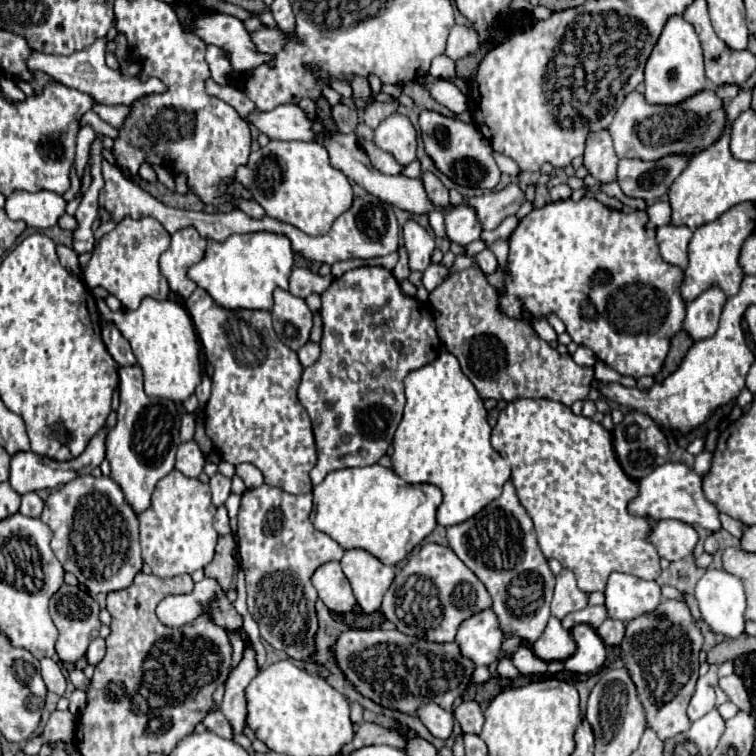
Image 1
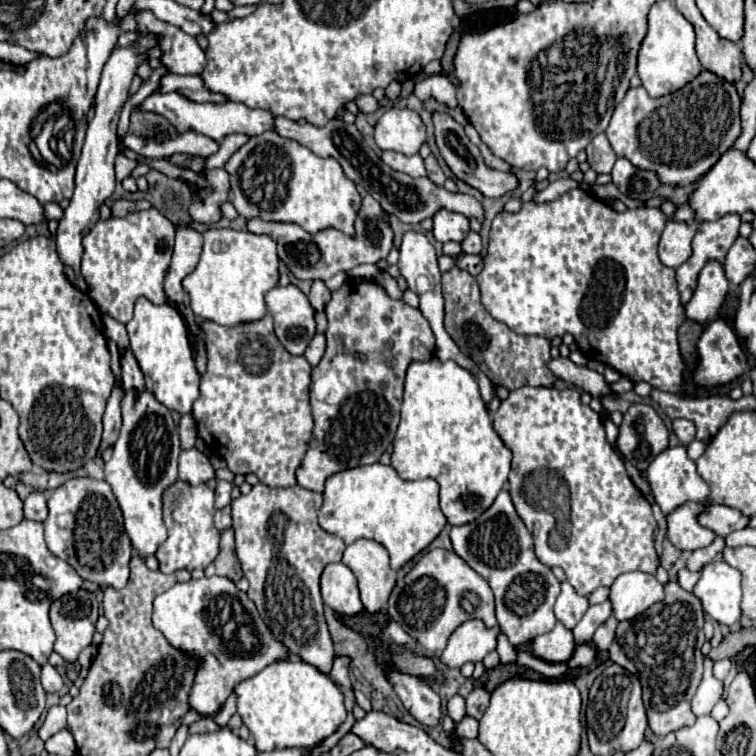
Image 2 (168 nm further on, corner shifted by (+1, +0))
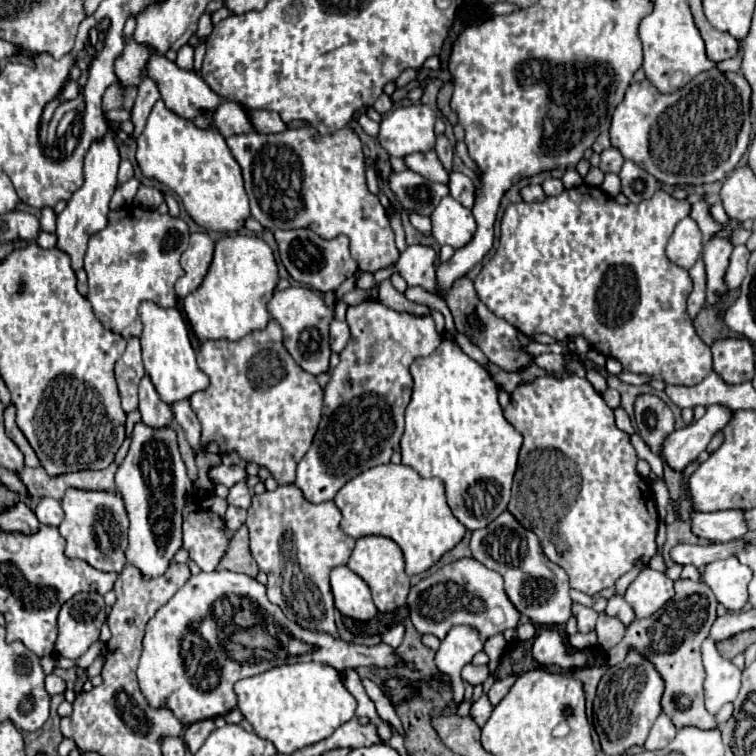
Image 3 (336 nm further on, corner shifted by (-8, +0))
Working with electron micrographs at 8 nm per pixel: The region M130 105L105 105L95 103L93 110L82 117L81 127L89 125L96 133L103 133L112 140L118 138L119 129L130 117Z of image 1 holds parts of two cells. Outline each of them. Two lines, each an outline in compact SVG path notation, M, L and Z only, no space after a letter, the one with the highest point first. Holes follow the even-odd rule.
M95 103L93 107L95 114L116 129L122 128L124 122L130 117L130 105L105 105Z
M93 110L88 111L88 113L82 117L81 127L84 127L84 125L91 126L96 133L103 133L103 135L109 136L112 140L118 138L119 129L110 126L107 122L103 122Z

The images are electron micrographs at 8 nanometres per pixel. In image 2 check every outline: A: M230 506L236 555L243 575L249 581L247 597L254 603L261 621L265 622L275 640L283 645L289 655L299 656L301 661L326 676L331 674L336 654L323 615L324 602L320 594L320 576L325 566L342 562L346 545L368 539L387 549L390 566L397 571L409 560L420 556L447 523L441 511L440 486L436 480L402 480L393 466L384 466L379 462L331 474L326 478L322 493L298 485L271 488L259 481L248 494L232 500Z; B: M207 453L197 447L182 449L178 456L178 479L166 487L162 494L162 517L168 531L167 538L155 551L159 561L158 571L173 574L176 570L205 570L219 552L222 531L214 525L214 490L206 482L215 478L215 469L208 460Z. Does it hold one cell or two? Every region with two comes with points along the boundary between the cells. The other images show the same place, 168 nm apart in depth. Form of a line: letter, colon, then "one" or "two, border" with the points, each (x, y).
A: two, border (322, 493), (322, 501), (317, 510), (317, 522), (326, 531), (336, 535), (345, 545)
B: two, border (178, 479), (183, 479), (193, 484), (205, 483)

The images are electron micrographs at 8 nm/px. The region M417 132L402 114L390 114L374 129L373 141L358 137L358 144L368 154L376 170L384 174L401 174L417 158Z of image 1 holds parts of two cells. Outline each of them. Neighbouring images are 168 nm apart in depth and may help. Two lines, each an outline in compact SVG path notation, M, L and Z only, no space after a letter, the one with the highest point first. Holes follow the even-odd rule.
M390 114L374 129L373 144L394 155L396 161L405 167L417 158L417 132L408 119L402 114Z
M358 137L358 144L360 144L368 154L376 170L389 175L401 174L402 170L404 170L405 166L397 162L394 155L386 153L385 150L378 148L376 144L373 144L373 141L367 142L363 138Z

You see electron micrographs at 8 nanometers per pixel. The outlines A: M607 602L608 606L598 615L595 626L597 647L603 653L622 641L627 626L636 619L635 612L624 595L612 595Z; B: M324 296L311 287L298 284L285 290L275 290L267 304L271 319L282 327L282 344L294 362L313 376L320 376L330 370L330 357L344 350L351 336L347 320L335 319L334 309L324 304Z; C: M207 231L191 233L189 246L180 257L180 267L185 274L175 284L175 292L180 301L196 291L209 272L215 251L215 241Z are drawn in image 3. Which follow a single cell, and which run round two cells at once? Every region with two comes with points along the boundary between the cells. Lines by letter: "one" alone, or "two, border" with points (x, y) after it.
A: two, border (605, 610), (610, 615), (615, 616), (626, 627)
B: two, border (335, 319), (329, 324), (328, 329), (329, 345), (332, 352)
C: one

